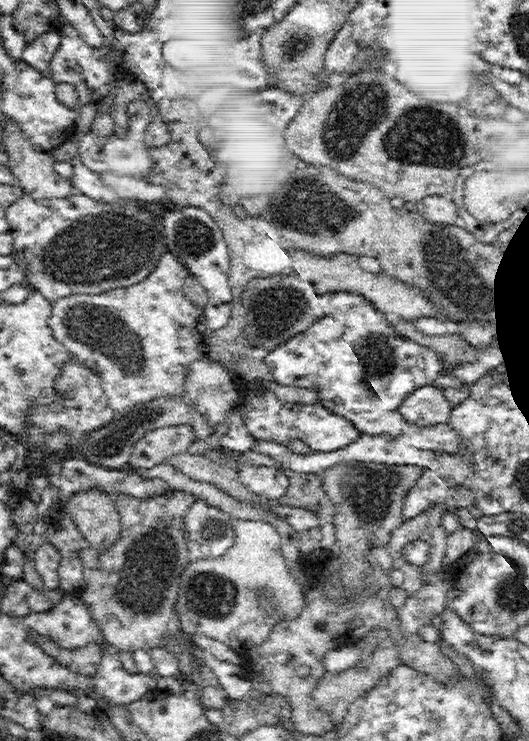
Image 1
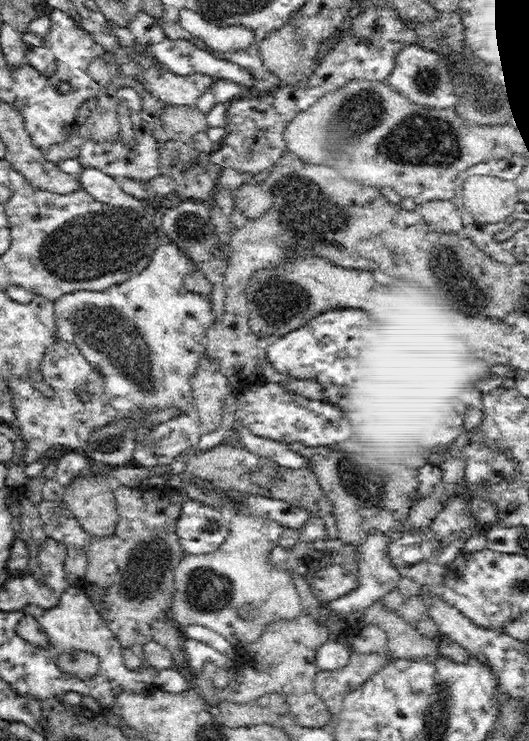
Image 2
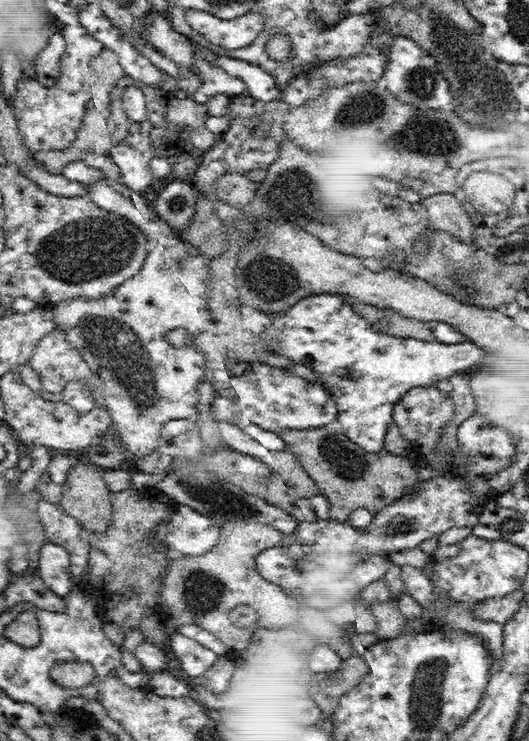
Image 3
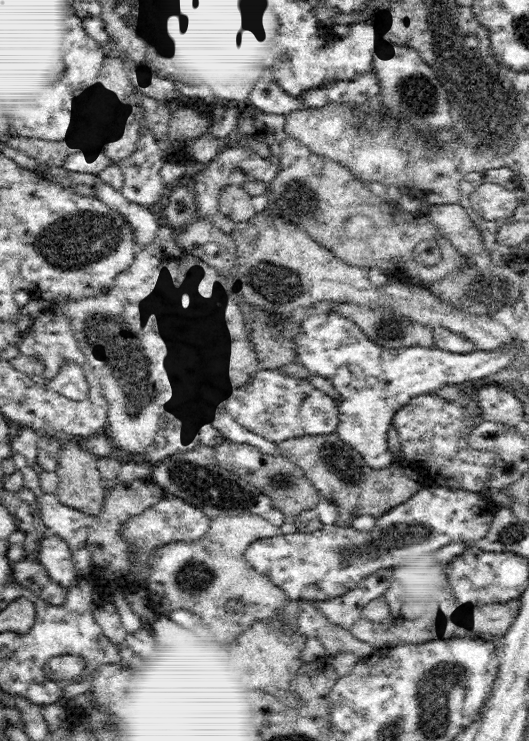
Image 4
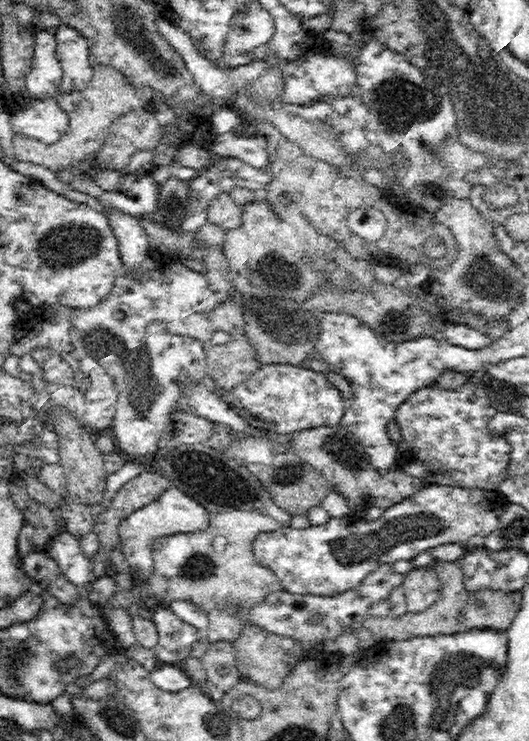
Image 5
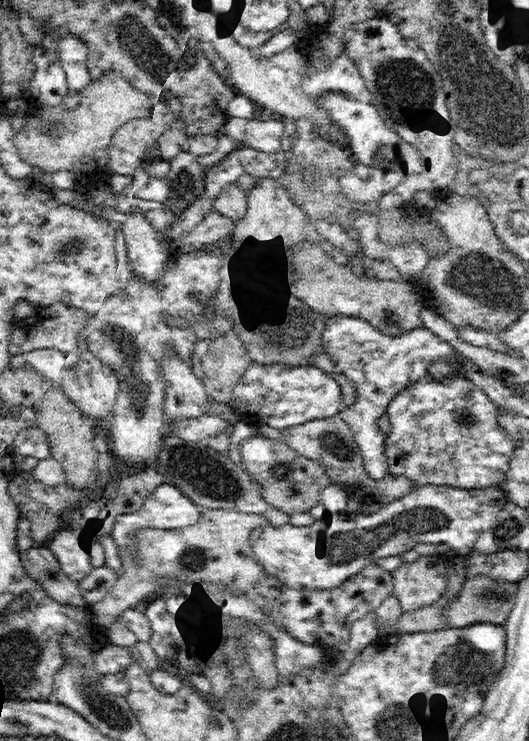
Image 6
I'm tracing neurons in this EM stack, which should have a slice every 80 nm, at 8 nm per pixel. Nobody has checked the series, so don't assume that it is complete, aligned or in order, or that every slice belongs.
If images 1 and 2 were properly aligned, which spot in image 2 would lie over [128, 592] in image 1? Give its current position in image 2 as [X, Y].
[128, 589]

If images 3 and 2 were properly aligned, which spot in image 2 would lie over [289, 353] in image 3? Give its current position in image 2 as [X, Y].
[301, 369]

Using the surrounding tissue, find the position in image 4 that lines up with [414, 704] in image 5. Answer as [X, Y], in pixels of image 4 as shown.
[407, 709]

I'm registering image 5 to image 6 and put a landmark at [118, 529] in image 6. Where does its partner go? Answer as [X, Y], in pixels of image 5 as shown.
[121, 532]

